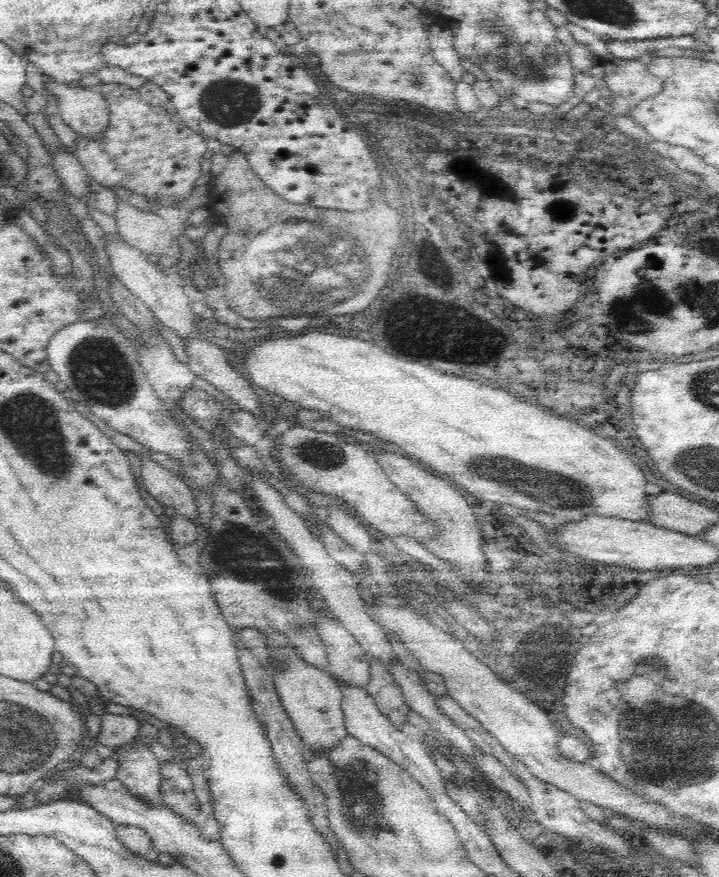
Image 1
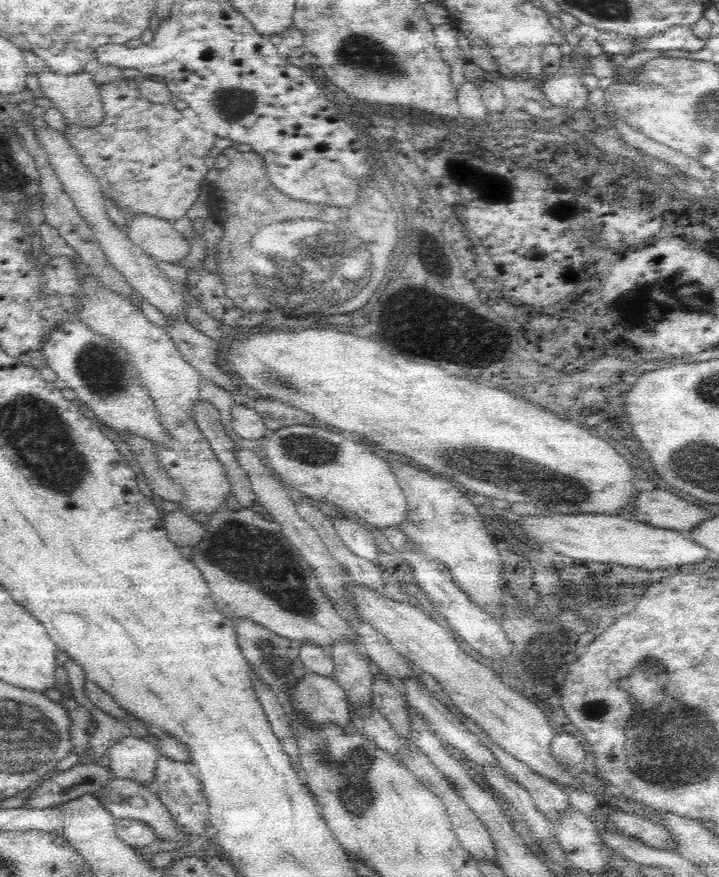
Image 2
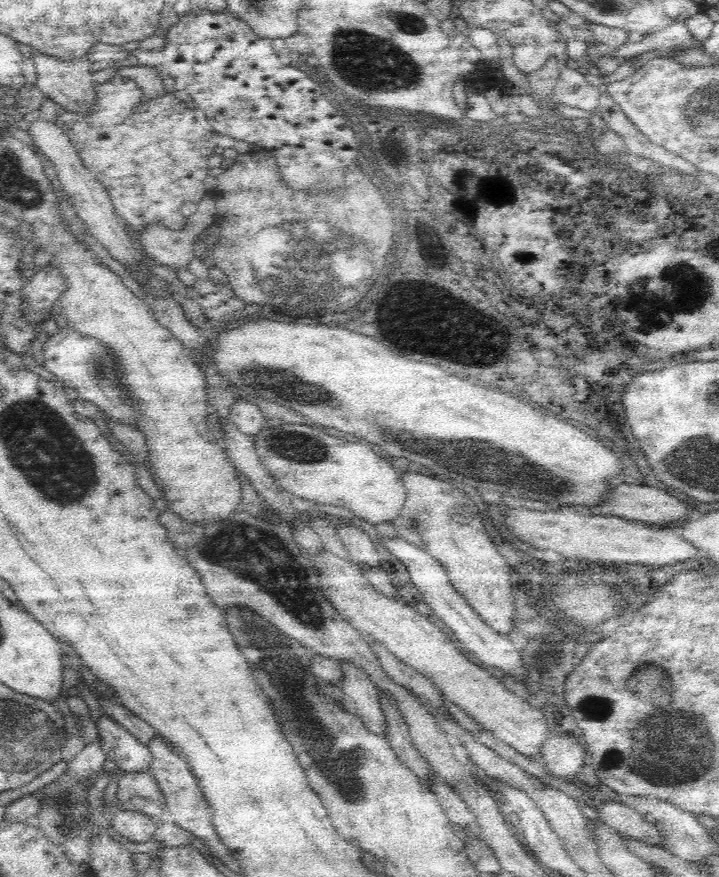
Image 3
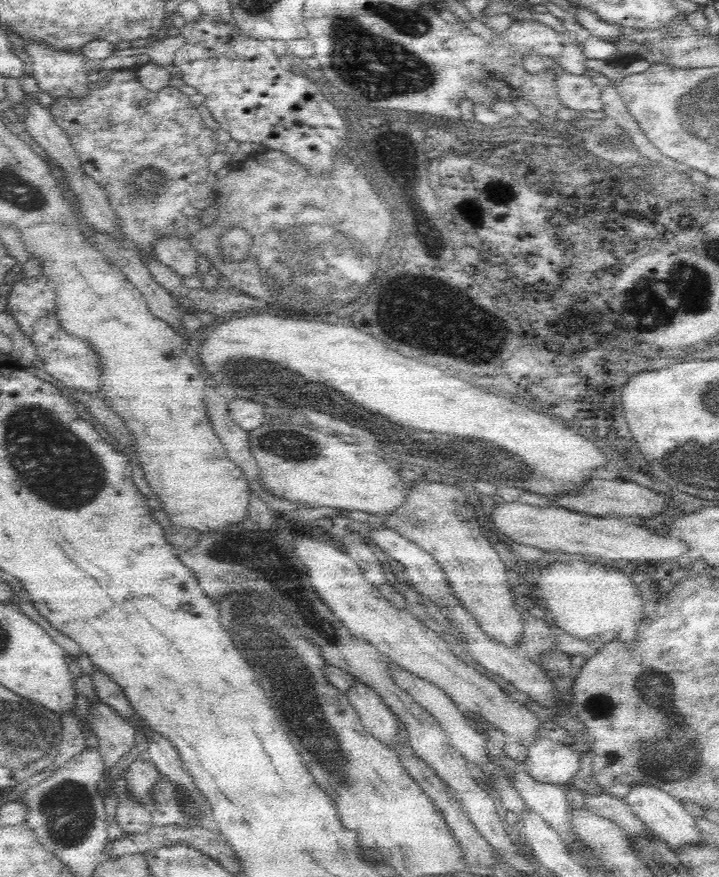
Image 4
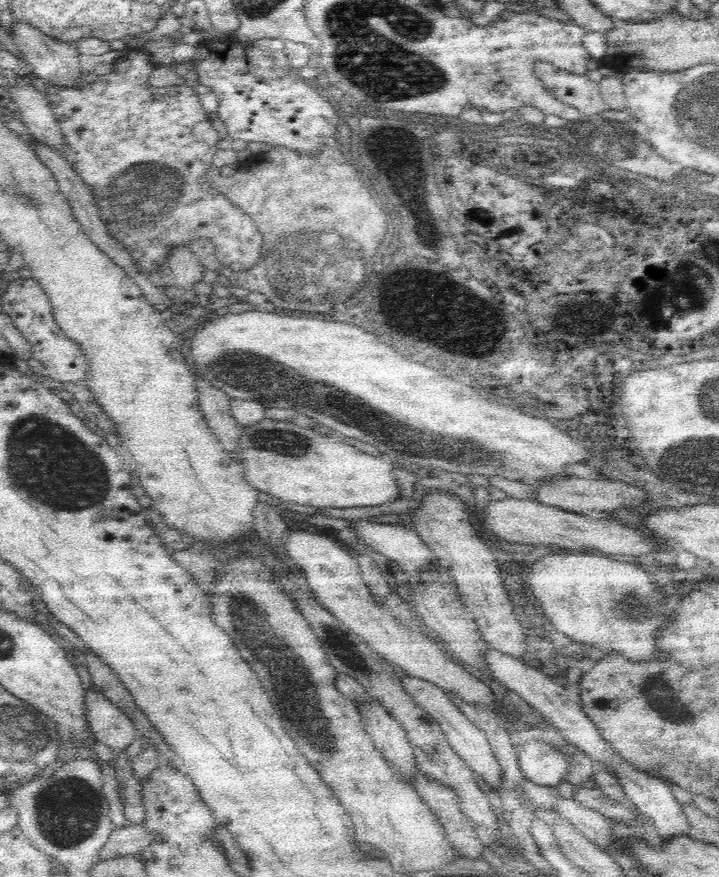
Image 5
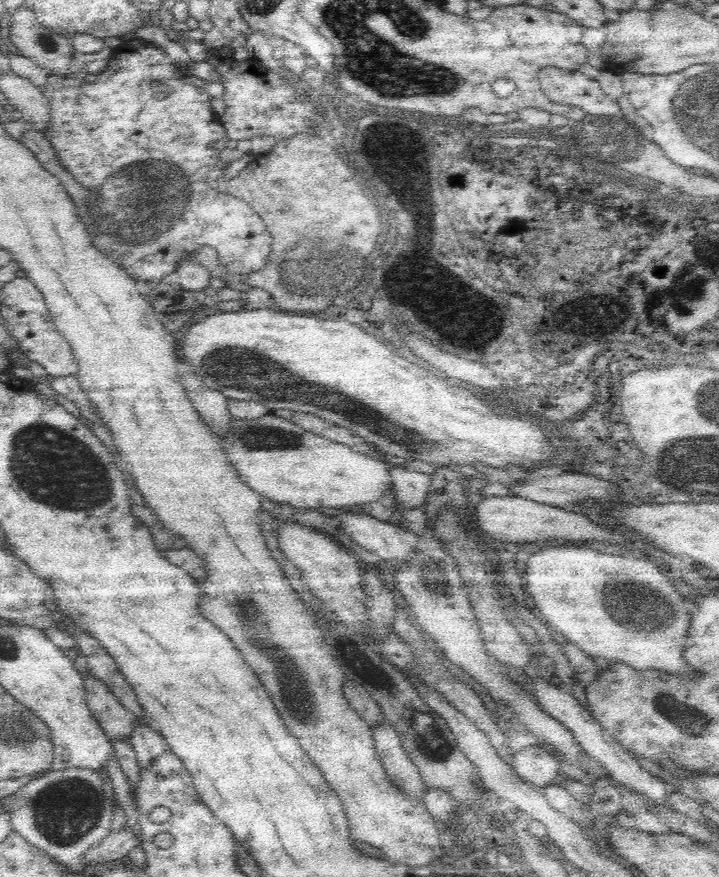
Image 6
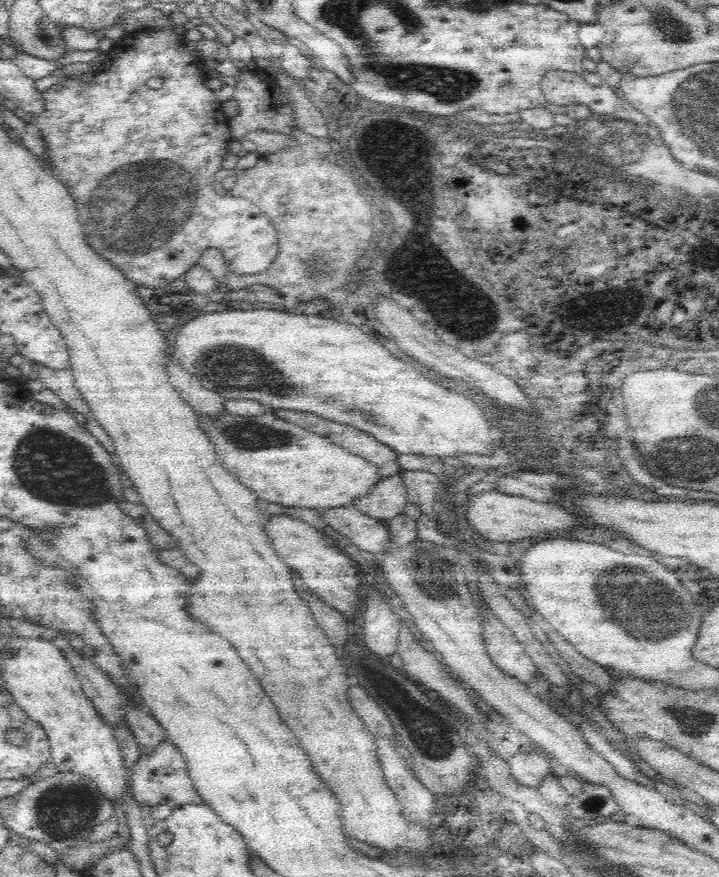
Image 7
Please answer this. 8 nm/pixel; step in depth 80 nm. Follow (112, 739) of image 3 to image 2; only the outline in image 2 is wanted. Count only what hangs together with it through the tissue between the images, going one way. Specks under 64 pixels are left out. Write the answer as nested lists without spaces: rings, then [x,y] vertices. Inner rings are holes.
[[[124,736],[106,750],[106,760],[117,778],[153,782],[156,766],[156,745],[138,737]]]

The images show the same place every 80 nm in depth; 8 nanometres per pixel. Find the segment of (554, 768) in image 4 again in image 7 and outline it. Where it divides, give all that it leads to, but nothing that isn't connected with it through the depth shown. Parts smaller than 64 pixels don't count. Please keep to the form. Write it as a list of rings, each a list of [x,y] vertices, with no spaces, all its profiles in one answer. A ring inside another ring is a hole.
[[[540,751],[520,753],[513,756],[508,762],[508,771],[516,781],[516,785],[536,788],[540,778],[551,772],[552,762]]]

